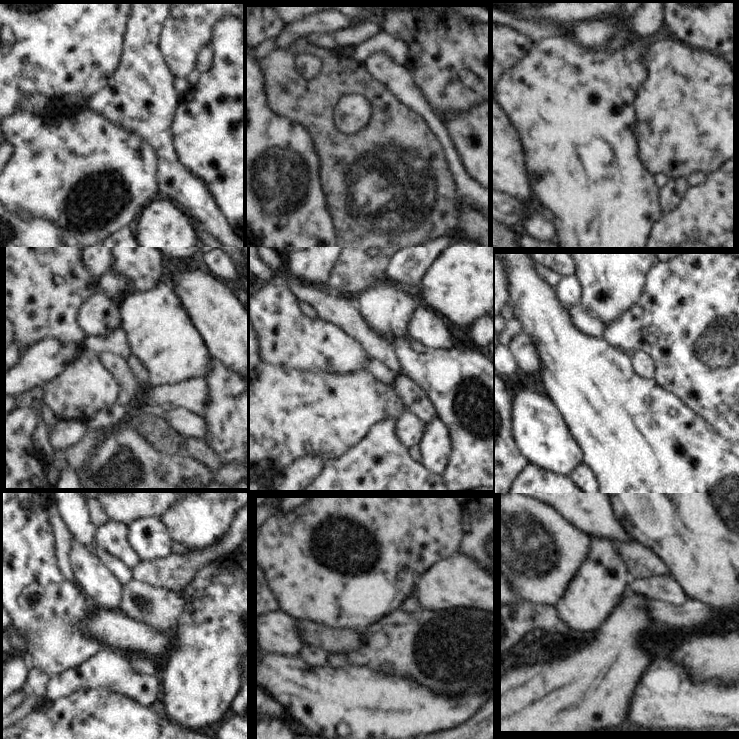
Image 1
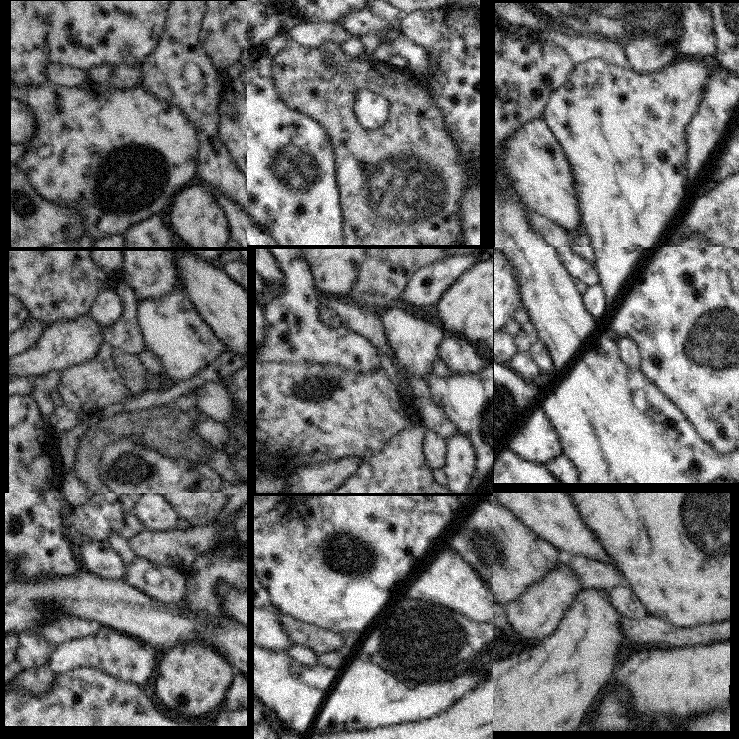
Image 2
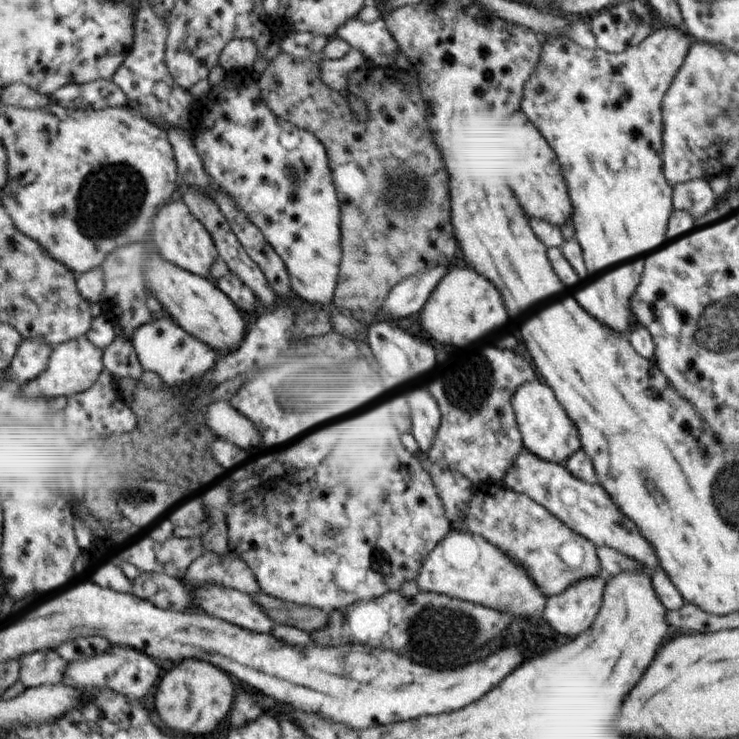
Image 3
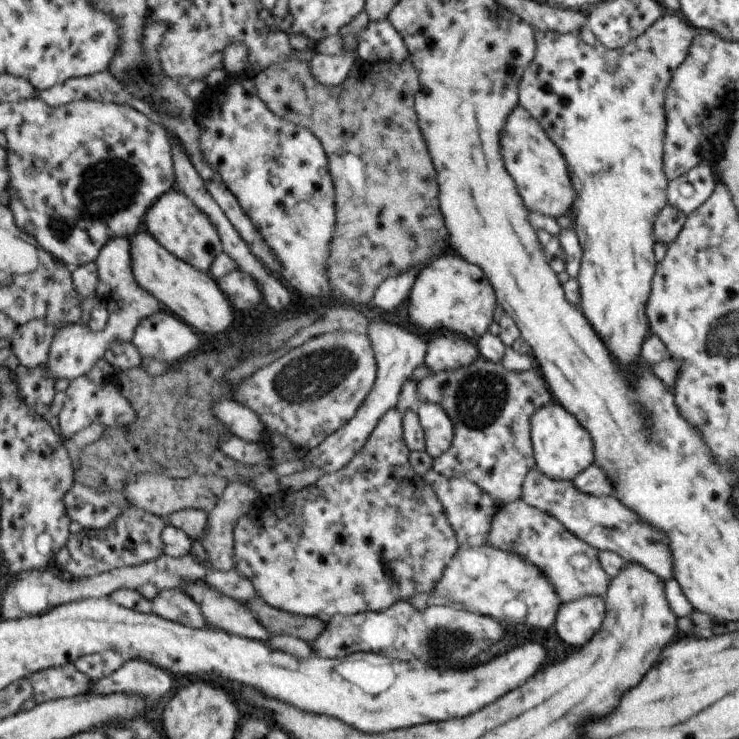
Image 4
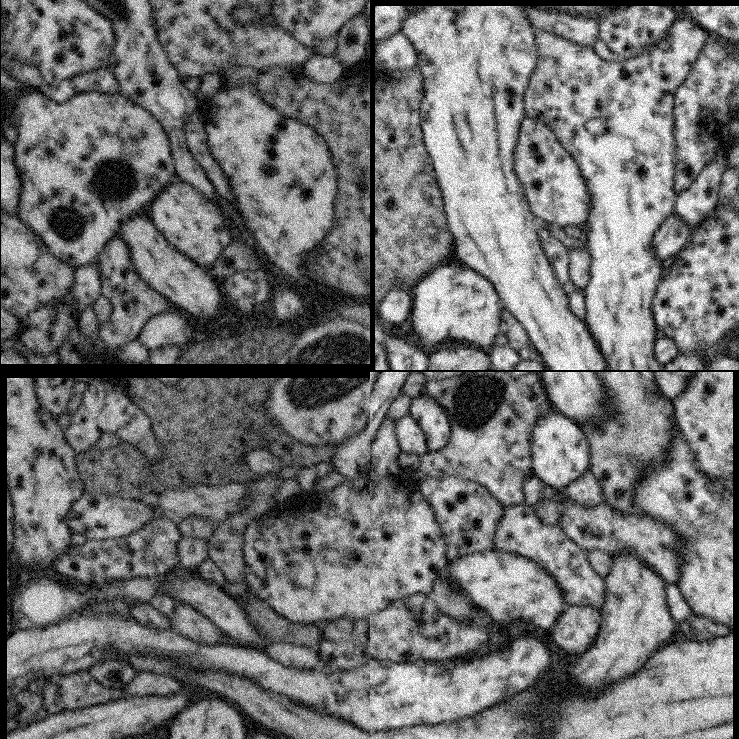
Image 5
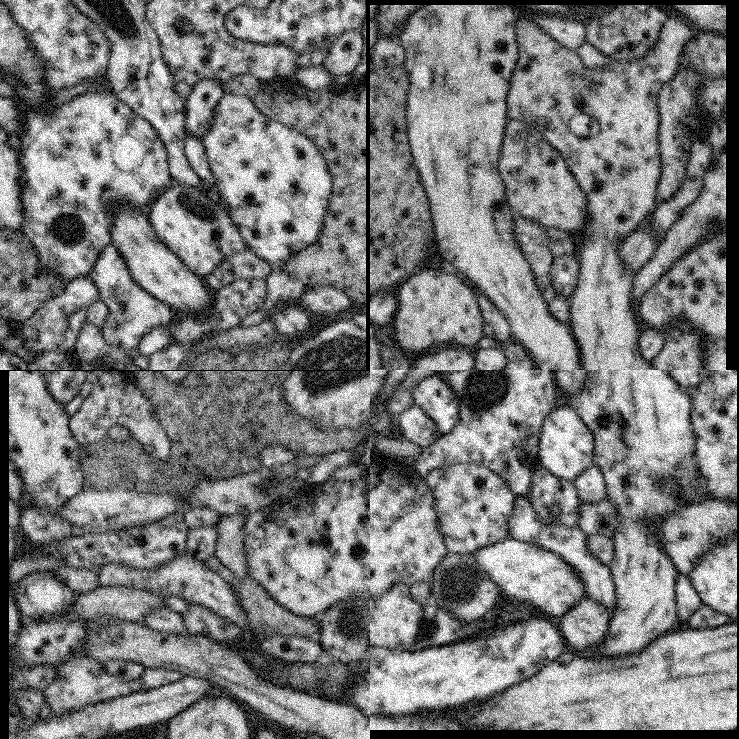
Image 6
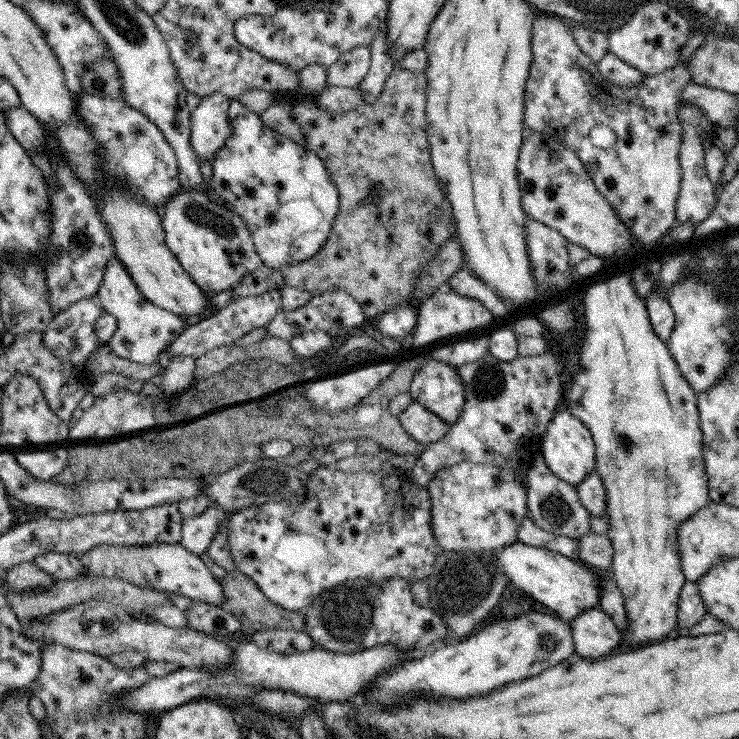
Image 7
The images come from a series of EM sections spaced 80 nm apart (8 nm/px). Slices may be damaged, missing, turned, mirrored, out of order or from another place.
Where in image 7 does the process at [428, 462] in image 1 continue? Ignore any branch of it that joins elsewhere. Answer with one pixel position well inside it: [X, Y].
[437, 386]

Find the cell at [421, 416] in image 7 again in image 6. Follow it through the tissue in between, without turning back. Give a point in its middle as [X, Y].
[415, 424]

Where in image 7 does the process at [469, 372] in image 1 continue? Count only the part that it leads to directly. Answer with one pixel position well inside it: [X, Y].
[505, 409]

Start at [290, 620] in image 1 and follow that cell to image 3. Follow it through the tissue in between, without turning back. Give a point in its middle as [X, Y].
[222, 602]

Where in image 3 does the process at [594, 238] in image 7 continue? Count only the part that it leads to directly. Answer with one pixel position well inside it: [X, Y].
[535, 178]

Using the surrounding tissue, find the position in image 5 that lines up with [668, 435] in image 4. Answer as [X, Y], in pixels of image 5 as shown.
[662, 437]

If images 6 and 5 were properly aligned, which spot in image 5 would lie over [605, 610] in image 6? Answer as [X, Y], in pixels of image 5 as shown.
[601, 622]

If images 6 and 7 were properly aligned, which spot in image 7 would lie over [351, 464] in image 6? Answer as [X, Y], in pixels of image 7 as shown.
[341, 457]

